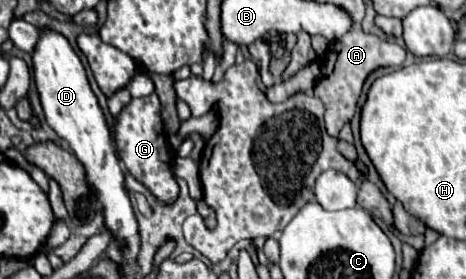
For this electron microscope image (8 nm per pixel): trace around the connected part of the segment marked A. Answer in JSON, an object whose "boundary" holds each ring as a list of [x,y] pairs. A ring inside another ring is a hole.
{"boundary":[[[354,27],[352,31],[348,31],[340,41],[334,43],[334,47],[330,45],[330,51],[336,55],[334,65],[326,67],[326,71],[322,71],[320,81],[314,87],[316,97],[320,97],[326,105],[326,131],[332,137],[338,137],[338,131],[342,129],[344,123],[350,121],[350,117],[356,111],[358,105],[358,97],[362,93],[362,85],[366,81],[366,77],[382,65],[402,65],[404,63],[404,49],[396,43],[388,43],[388,41],[380,41],[376,35],[364,33],[360,27]]]}

